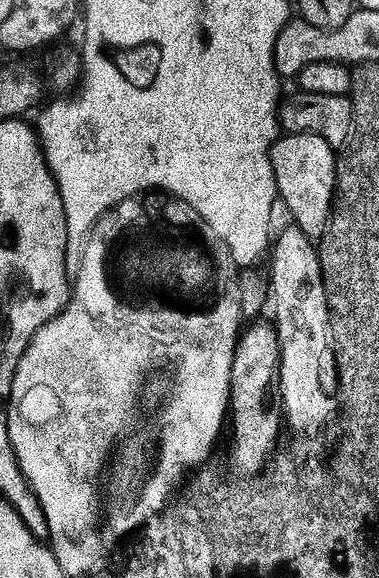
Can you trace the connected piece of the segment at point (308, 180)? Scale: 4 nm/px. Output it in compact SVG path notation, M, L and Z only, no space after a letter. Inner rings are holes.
M309 132L298 134L283 134L271 145L271 169L275 175L275 187L278 195L287 204L295 200L295 187L299 180L303 180L303 189L299 192L299 204L303 208L315 208L311 212L313 219L319 226L326 225L329 209L333 199L335 186L336 153L332 147L321 137L311 135ZM304 152L303 160L299 155Z

